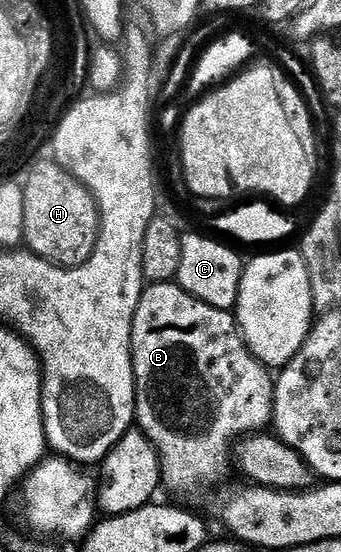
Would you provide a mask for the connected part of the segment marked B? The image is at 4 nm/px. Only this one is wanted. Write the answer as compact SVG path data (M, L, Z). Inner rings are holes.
M178 283L152 284L144 287L143 296L139 299L139 309L135 311L133 318L131 357L135 371L135 424L138 431L144 432L149 438L149 442L155 446L159 455L162 483L171 492L195 492L198 490L199 484L201 487L207 488L210 484L225 479L227 471L232 471L233 468L233 445L236 441L248 434L262 432L272 423L271 415L275 405L275 380L264 364L248 352L243 334L239 331L238 319L231 312L217 310L213 306L193 298L184 288L180 288Z

